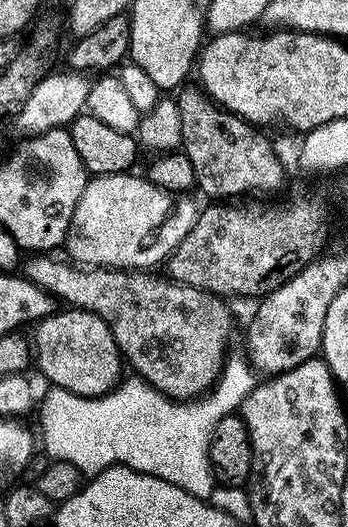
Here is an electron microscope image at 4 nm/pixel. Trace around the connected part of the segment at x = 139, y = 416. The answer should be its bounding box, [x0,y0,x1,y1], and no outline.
[40,353,258,500]

